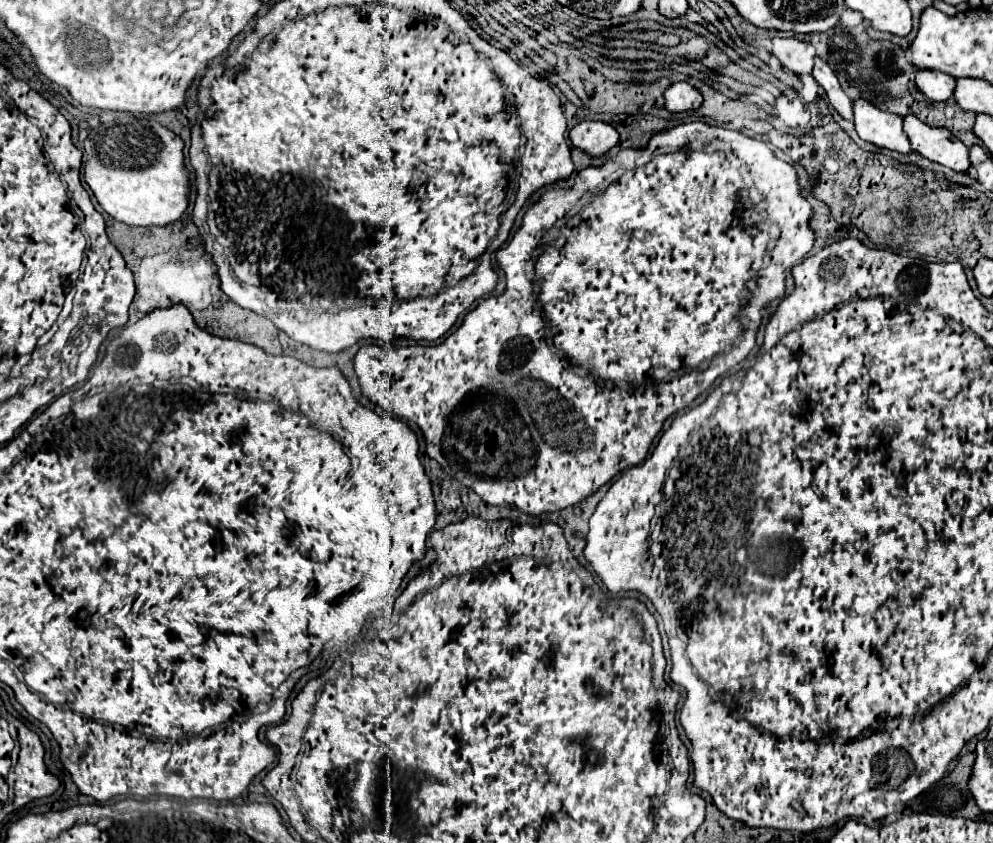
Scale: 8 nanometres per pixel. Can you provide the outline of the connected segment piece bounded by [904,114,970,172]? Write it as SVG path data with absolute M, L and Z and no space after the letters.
M908 114L904 116L904 132L912 144L912 150L922 154L924 158L956 172L968 170L968 146L948 128L928 126L914 114Z

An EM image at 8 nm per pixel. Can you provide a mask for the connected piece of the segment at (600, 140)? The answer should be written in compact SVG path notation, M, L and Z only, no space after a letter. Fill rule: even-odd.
M584 120L570 130L570 140L576 148L586 150L590 156L598 156L618 142L618 132L606 122Z

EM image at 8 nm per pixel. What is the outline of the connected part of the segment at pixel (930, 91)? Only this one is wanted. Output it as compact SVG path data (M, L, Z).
M918 68L916 70L916 88L920 92L924 92L930 100L944 102L944 100L950 100L952 98L954 78L948 76L948 74L944 74L944 72Z

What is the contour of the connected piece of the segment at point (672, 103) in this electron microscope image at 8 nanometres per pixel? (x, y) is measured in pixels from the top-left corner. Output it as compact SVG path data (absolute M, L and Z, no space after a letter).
M672 82L664 90L664 100L668 112L684 112L698 108L702 104L702 94L688 82Z

